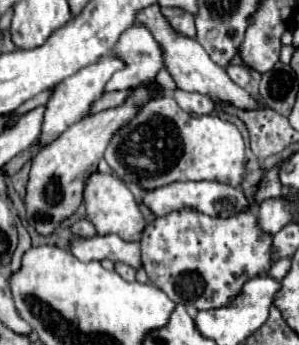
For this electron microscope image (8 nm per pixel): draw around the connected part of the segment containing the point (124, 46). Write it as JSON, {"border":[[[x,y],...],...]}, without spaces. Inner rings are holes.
{"border":[[[132,24],[128,30],[124,30],[120,40],[112,48],[112,56],[120,58],[126,68],[110,78],[104,88],[106,92],[128,90],[144,80],[152,80],[164,66],[158,42],[142,24]]]}

